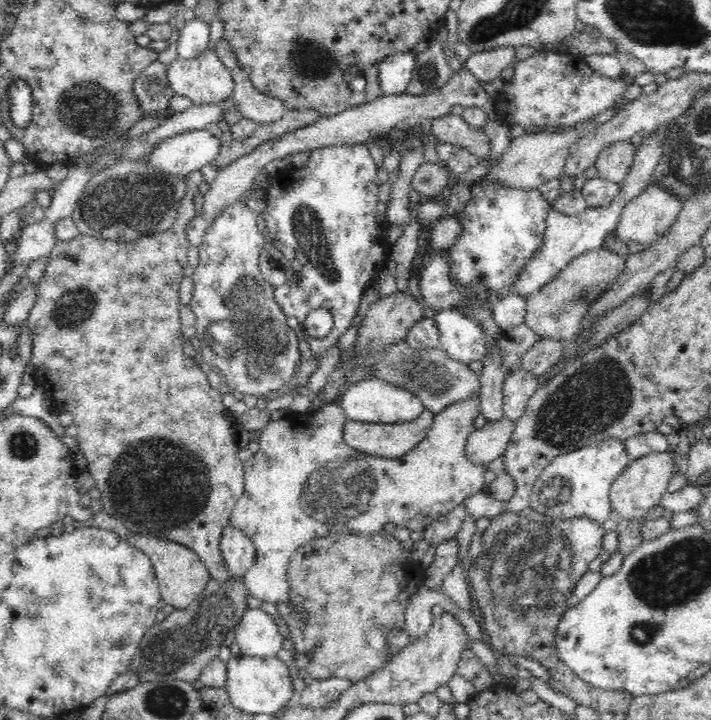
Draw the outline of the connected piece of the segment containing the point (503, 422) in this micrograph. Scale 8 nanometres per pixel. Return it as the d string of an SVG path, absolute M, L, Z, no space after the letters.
M504 416L498 422L490 422L469 434L465 446L466 457L477 465L488 465L504 456L515 429L515 422Z

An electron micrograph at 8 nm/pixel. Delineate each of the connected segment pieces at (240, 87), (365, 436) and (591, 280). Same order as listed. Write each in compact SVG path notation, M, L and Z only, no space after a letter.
M221 38L215 51L232 73L235 83L229 99L234 101L243 118L252 119L259 125L277 121L285 111L280 100L262 94L254 88L248 73L240 68L238 60L236 60L235 54L231 51L226 40Z
M425 408L417 419L405 423L363 423L362 421L346 419L343 426L343 441L356 451L361 451L362 453L374 457L396 459L411 452L412 448L414 448L421 440L426 438L426 435L432 426L434 417L435 414Z
M602 246L575 258L550 282L536 293L526 297L525 327L534 330L540 338L565 341L579 330L584 316L594 301L625 271L626 257L614 254Z

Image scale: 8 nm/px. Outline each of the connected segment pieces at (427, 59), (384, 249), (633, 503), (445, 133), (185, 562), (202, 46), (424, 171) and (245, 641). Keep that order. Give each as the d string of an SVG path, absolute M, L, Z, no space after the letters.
M434 42L416 56L412 80L405 92L410 95L430 94L444 86L453 75L442 52L442 44Z
M365 144L318 147L311 151L306 166L296 170L296 176L292 170L290 178L284 184L275 175L271 176L270 186L266 190L267 208L261 216L266 221L268 239L277 240L292 248L296 252L296 259L302 264L301 282L275 288L275 301L284 315L298 319L299 325L303 325L310 310L316 308L328 310L333 317L334 327L326 338L306 336L312 350L312 359L324 358L328 348L334 346L338 338L350 328L359 310L363 293L373 286L379 269L389 258L391 246L382 242L382 226L376 223L377 206L381 204L378 199L381 185L377 178L379 168Z
M650 452L638 460L630 461L625 470L614 479L609 490L614 513L622 519L642 519L651 508L659 504L668 488L668 481L676 470L673 452Z
M449 113L429 122L428 128L440 143L452 143L467 148L480 159L490 154L490 138L486 135L487 129L476 129L461 116Z
M131 533L127 538L128 544L141 550L152 561L160 589L161 598L166 604L171 604L175 609L190 606L204 590L211 579L209 570L200 560L200 557L186 545L158 538L154 535Z
M195 18L186 22L179 31L176 46L178 57L190 60L206 51L210 38L209 26L210 24Z
M424 161L414 174L411 189L420 192L424 198L433 197L452 183L454 177L448 168L441 168L434 163Z
M260 608L247 609L235 630L235 643L245 656L267 658L283 648L274 619Z

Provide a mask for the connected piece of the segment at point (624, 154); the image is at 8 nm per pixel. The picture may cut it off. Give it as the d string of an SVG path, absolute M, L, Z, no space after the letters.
M626 140L614 142L608 148L602 149L594 164L598 170L598 177L620 185L630 172L636 149L636 146Z

